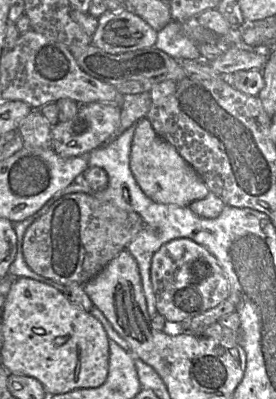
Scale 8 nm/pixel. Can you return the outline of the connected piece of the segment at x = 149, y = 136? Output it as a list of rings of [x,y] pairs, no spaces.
[[[146,117],[136,123],[131,145],[130,169],[144,194],[158,203],[185,207],[193,201],[205,198],[209,193],[194,168],[179,155],[174,146],[158,136]]]

